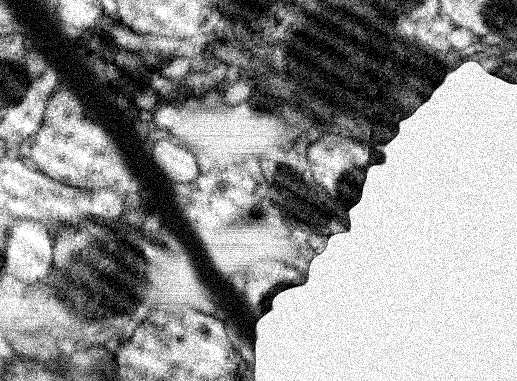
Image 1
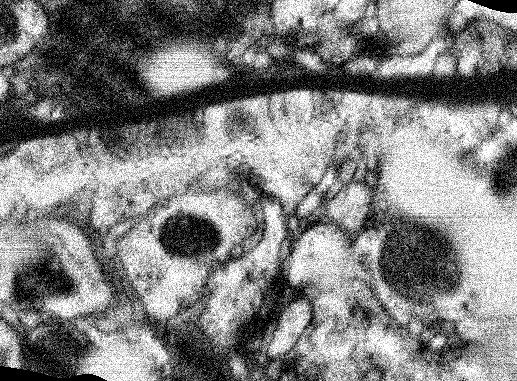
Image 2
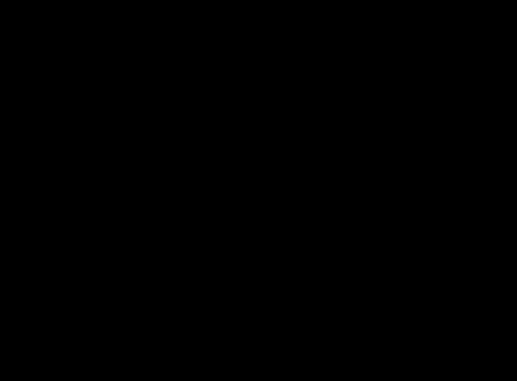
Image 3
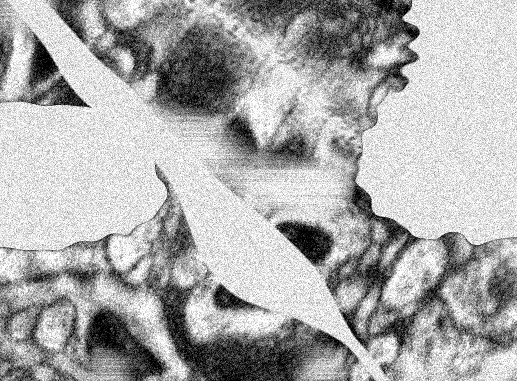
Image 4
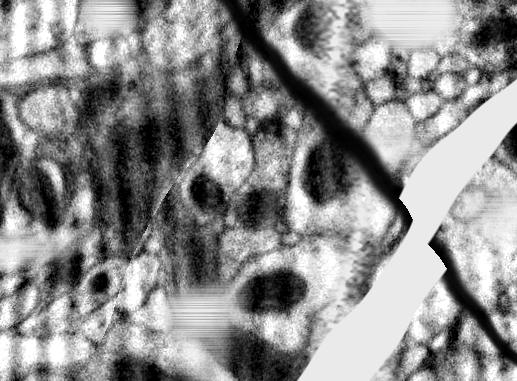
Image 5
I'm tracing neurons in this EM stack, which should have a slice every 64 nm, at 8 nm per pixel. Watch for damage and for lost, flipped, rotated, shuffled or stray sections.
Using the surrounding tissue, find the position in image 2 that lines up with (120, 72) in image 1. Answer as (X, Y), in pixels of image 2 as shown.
(359, 62)

